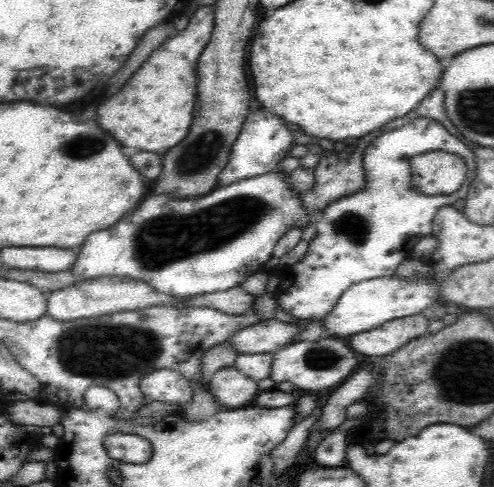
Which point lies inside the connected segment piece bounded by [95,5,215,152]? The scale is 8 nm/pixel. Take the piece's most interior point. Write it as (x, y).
(160, 97)

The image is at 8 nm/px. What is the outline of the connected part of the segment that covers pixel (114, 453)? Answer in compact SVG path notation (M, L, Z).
M110 434L103 440L107 454L114 460L128 464L148 462L152 458L152 445L138 434Z

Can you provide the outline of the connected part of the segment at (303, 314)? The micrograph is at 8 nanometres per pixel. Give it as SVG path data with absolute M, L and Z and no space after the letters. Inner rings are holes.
M415 118L400 128L378 136L368 144L363 157L365 185L354 194L331 202L320 211L316 221L316 236L309 242L308 251L296 264L286 267L286 274L280 276L274 295L277 308L282 308L300 322L310 318L322 320L336 304L339 296L350 286L364 280L393 276L397 266L411 257L417 241L431 234L431 224L436 211L442 206L461 205L469 195L477 167L474 153L458 137L436 119ZM442 151L460 156L467 167L467 177L456 193L430 196L420 193L410 178L410 164L414 156L426 152Z

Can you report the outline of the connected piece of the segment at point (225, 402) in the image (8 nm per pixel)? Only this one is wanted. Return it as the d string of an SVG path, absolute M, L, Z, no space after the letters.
M232 367L220 368L206 384L215 401L228 409L252 406L263 385Z

